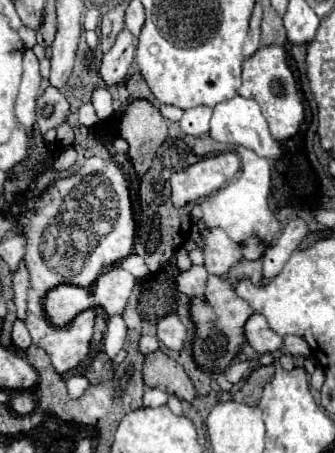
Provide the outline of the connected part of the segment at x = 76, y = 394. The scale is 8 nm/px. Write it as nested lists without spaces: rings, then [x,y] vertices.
[[[82,374],[68,378],[68,380],[66,380],[66,384],[68,384],[68,394],[70,394],[72,398],[80,398],[80,396],[84,394],[84,390],[90,386],[88,378],[86,378],[86,376],[82,376]]]

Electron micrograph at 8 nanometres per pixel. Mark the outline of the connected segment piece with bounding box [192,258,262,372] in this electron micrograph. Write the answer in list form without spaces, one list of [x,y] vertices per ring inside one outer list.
[[[262,258],[260,260],[242,260],[230,270],[230,280],[220,280],[218,276],[208,278],[206,286],[206,302],[200,298],[192,298],[192,320],[196,322],[196,338],[194,338],[194,358],[196,362],[210,370],[210,372],[224,372],[236,354],[240,352],[240,346],[244,340],[244,324],[254,314],[254,310],[234,292],[234,284],[242,278],[250,278],[254,284],[260,286],[262,278]]]

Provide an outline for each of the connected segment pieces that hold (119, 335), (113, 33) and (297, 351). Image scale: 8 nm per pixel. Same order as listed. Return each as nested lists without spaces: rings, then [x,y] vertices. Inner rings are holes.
[[[112,316],[108,320],[108,330],[104,336],[104,350],[110,360],[116,358],[116,354],[122,350],[122,344],[126,340],[126,324],[122,316]]]
[[[122,2],[120,6],[112,8],[110,12],[106,12],[102,16],[102,24],[100,24],[100,32],[102,32],[100,48],[102,48],[102,52],[108,52],[114,46],[118,32],[124,28],[124,8],[126,8],[126,4],[128,2]]]
[[[293,335],[291,337],[284,337],[283,345],[284,348],[286,348],[286,352],[292,354],[292,356],[304,356],[304,358],[310,356],[308,344],[304,342],[304,338],[300,338],[300,336]]]

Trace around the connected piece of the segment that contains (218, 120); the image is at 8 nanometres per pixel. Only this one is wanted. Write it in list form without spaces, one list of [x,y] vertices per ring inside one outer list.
[[[234,96],[232,100],[214,106],[212,120],[210,120],[210,138],[216,142],[224,142],[224,144],[252,148],[256,154],[260,154],[262,158],[268,158],[268,160],[280,160],[282,158],[282,144],[272,138],[268,124],[266,124],[266,118],[260,112],[260,106],[252,98]]]

